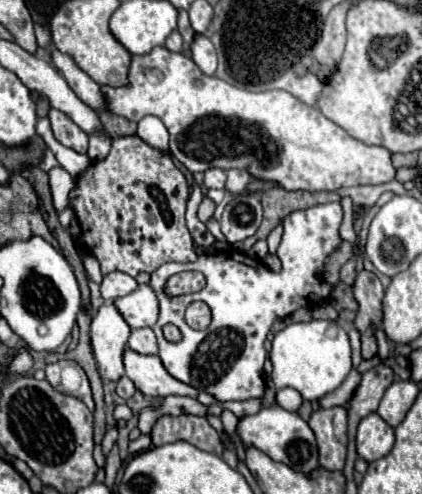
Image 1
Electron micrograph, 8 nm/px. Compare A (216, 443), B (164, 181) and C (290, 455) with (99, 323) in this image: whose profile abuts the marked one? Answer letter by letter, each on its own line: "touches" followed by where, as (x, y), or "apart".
A: apart
B: apart
C: apart

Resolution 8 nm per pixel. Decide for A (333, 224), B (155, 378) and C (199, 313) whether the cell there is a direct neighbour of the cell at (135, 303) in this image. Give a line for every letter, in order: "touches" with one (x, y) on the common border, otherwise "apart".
A: touches (157, 302)
B: apart
C: apart

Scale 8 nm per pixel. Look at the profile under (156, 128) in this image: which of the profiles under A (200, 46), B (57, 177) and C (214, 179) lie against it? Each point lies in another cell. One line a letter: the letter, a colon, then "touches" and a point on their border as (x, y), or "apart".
A: apart
B: apart
C: apart

